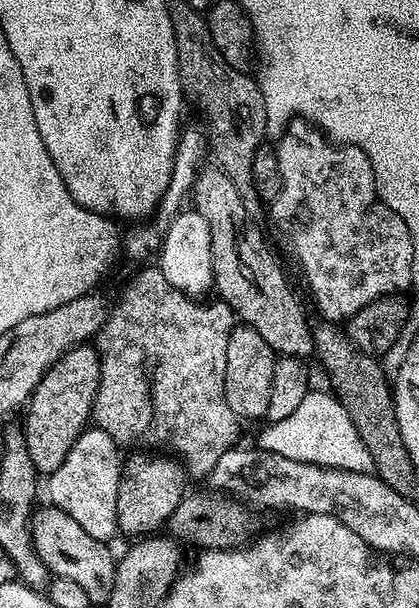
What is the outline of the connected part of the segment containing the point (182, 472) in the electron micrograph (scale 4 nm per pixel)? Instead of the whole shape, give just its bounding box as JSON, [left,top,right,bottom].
[117,452,189,536]

